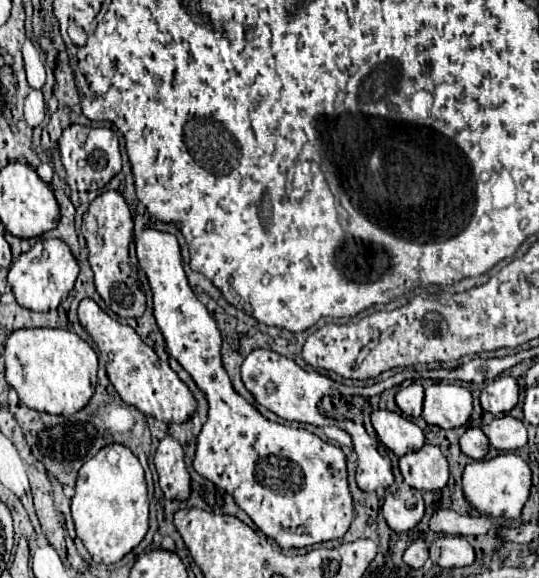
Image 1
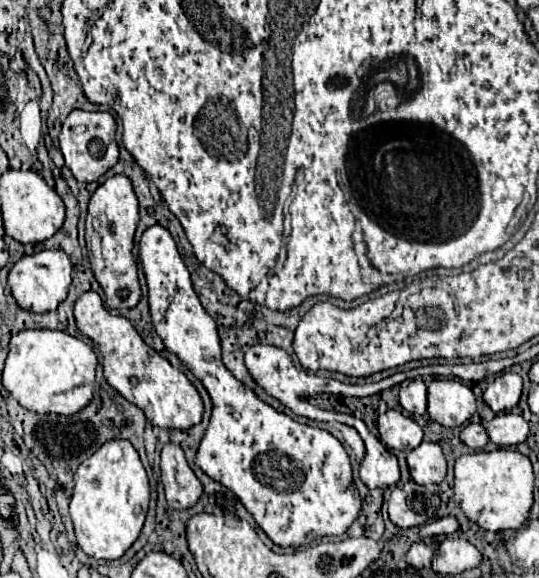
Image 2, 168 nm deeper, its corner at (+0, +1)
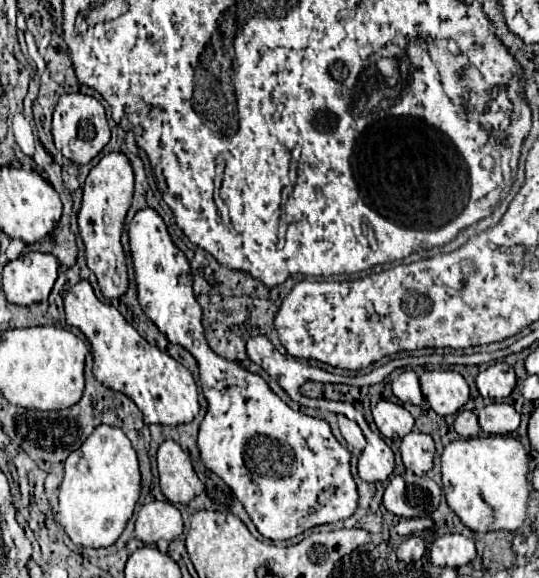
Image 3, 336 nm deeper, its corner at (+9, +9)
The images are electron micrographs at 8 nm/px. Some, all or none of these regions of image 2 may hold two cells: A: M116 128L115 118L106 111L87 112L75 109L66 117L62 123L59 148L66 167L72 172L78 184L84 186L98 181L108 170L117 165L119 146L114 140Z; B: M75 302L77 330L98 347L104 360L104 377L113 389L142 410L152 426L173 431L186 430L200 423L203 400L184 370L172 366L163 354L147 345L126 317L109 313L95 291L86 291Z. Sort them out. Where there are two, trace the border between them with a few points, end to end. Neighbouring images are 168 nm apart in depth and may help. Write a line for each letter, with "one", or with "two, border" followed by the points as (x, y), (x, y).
A: one
B: one

